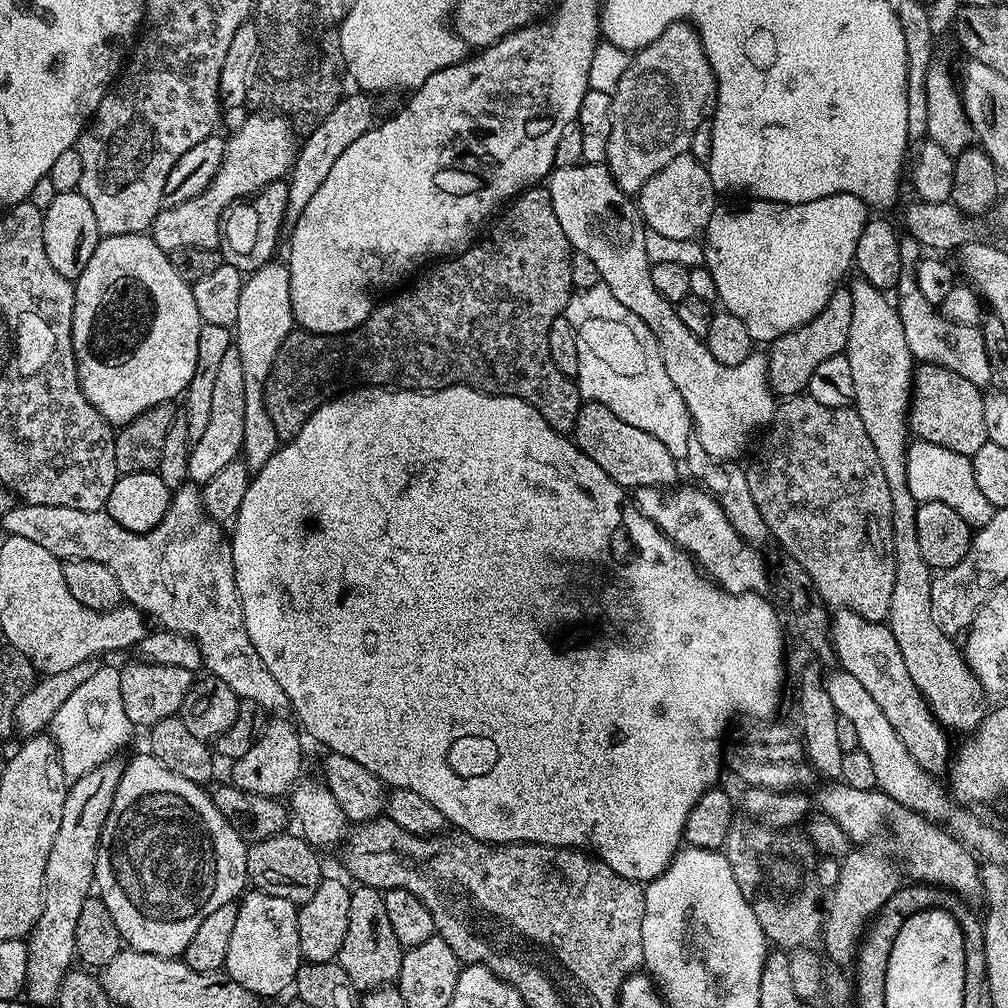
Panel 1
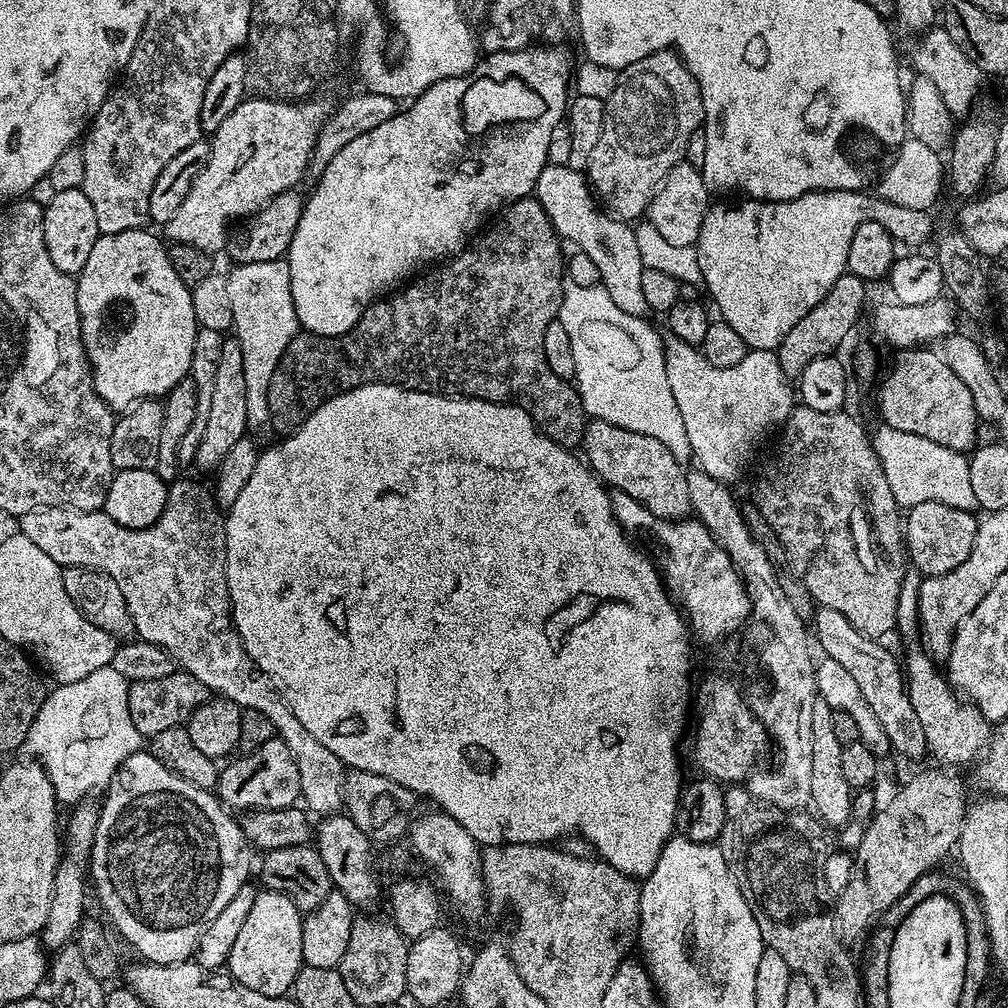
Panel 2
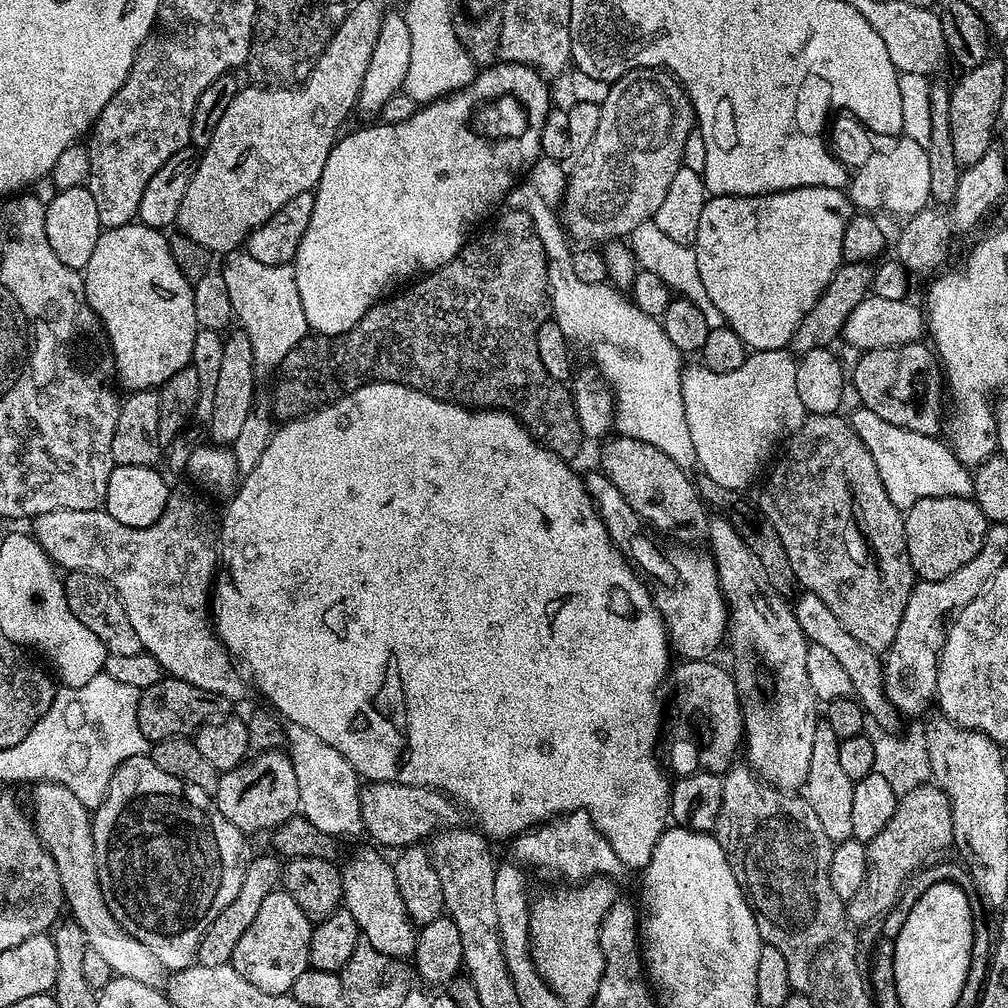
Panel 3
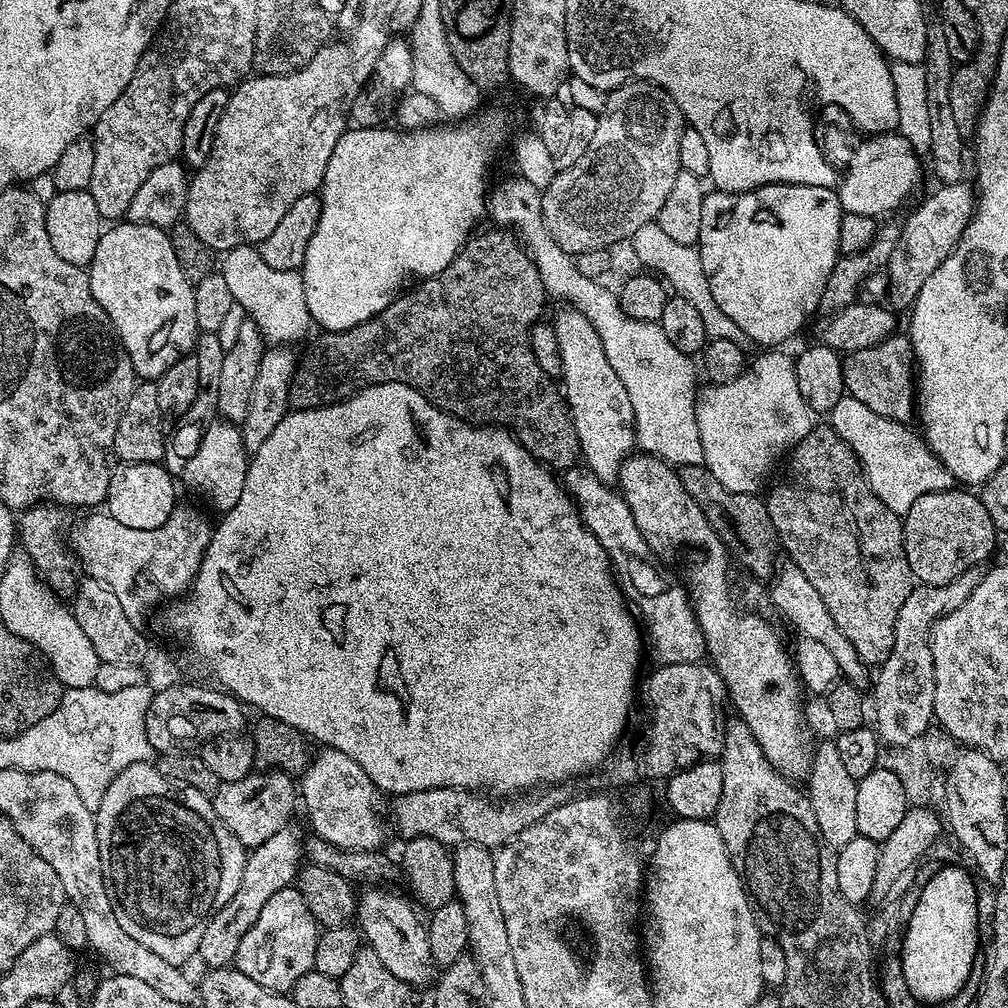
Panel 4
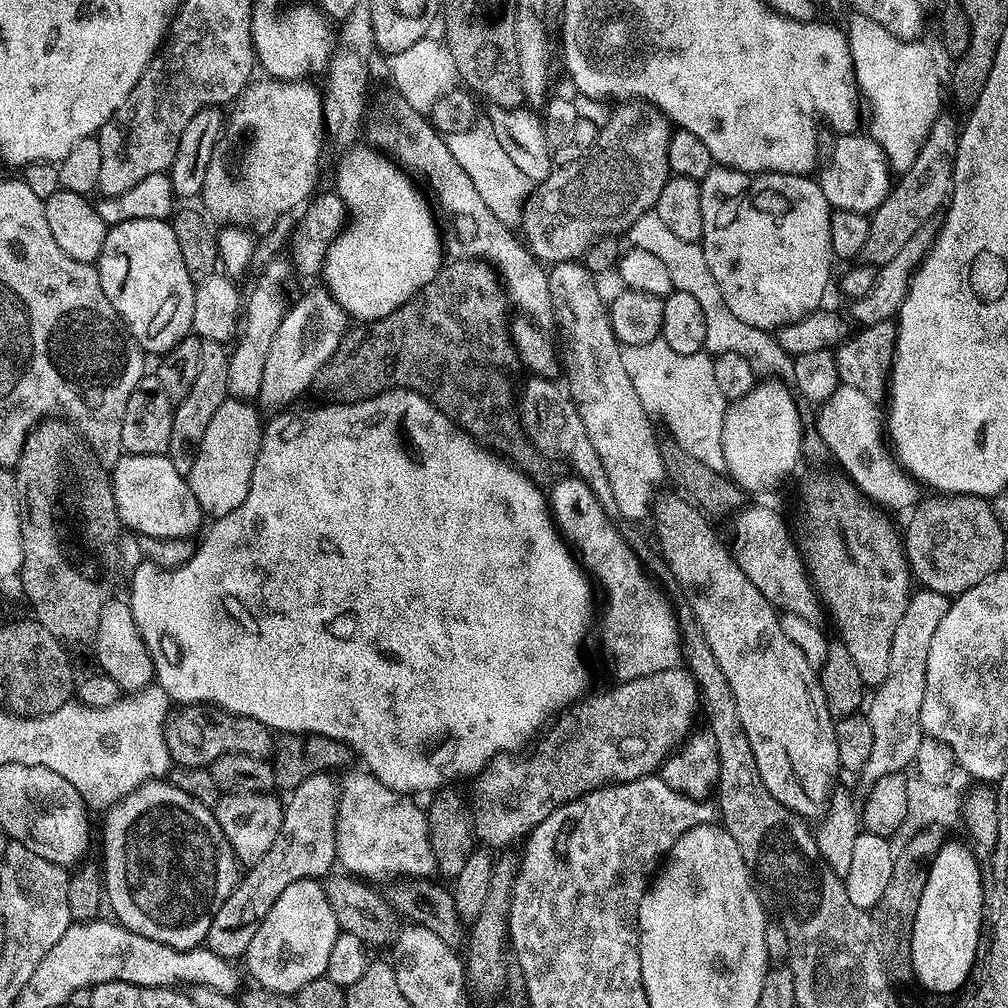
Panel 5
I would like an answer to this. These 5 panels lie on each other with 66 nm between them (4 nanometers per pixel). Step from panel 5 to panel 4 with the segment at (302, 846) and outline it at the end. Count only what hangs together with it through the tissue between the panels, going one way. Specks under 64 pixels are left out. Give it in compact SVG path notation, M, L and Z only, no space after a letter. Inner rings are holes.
M289 826L278 830L274 838L266 838L256 848L247 853L242 870L242 882L238 882L238 890L234 890L234 898L210 918L206 931L202 934L202 942L198 953L198 960L208 964L209 969L227 968L235 961L238 946L242 938L246 938L246 930L258 922L258 914L266 907L266 902L278 894L278 890L289 887L295 881L296 873L302 867L302 835L296 826Z

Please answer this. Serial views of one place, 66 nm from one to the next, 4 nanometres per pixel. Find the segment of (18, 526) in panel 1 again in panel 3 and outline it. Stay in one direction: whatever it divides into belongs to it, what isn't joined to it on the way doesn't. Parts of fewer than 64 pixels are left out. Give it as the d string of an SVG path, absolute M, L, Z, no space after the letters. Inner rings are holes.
M169 491L162 518L145 528L122 526L118 518L100 508L41 512L33 524L36 525L30 528L31 535L52 563L68 572L94 574L120 595L126 618L130 618L130 626L134 626L138 634L141 649L149 652L169 677L190 682L190 686L198 686L225 701L243 698L244 680L236 673L233 657L210 623L210 597L220 559L220 520L218 512L202 497L192 492ZM284 724L286 751L294 766L294 775L298 777L298 798L300 799L299 815L305 816L318 830L330 834L334 838L352 836L362 828L360 813L361 777L356 775L354 766L334 750L334 746L326 746L318 734L310 734L306 726Z

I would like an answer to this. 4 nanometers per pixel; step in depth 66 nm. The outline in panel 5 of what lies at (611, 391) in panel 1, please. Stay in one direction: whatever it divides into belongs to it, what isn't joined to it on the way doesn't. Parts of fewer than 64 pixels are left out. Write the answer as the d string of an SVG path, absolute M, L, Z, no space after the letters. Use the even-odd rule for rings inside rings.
M663 338L621 347L620 354L622 366L626 366L626 374L630 374L634 390L638 390L638 398L647 412L657 421L664 420L672 435L669 437L686 454L694 454L698 462L721 469L720 421L726 401L714 378L712 356L707 351L678 354L666 346Z

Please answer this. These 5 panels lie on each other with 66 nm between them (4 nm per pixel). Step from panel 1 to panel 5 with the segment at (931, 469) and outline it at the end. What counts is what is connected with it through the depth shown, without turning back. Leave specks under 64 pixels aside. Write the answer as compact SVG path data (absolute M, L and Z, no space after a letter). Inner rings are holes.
M841 384L828 400L819 405L820 417L816 420L816 432L832 450L833 456L841 464L837 465L855 482L858 490L862 490L862 494L873 504L896 513L903 508L911 509L921 499L922 491L909 469L894 455L886 439L886 416L883 411L880 413L880 407L877 401L854 390L854 386Z

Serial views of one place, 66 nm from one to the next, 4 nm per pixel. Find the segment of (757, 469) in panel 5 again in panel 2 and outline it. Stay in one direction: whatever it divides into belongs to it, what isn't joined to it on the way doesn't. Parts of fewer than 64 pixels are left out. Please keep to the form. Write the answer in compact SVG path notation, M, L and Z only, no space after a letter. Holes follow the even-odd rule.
M671 334L663 337L666 380L678 402L678 414L686 422L695 463L716 480L732 479L748 464L756 447L775 433L796 406L793 385L783 372L773 349L753 348L738 366L710 366L703 351ZM792 385L792 388L791 386Z

